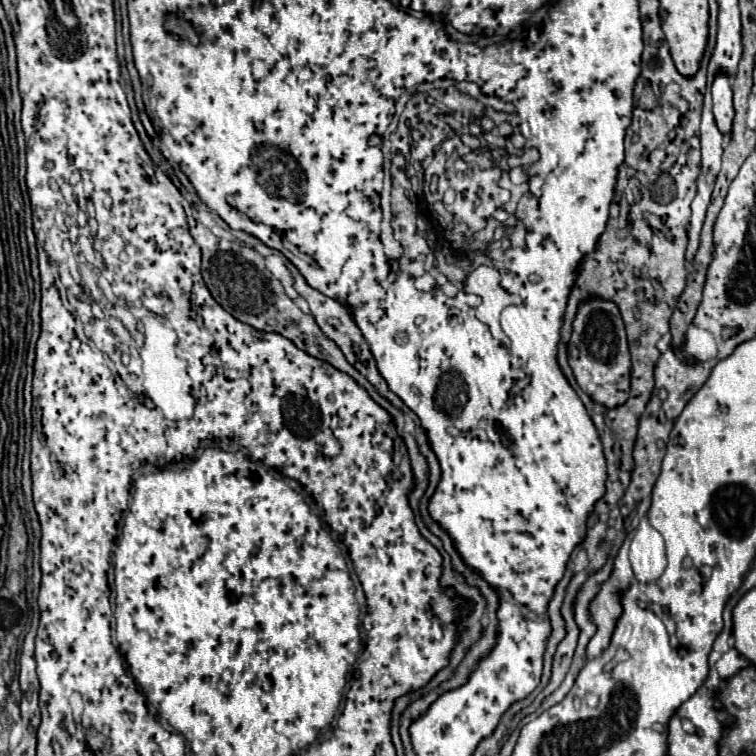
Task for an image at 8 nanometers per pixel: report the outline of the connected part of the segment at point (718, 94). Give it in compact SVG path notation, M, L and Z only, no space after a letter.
M719 75L711 87L713 93L713 115L717 129L729 137L731 135L731 125L733 125L733 91L729 87L729 79L725 75Z

